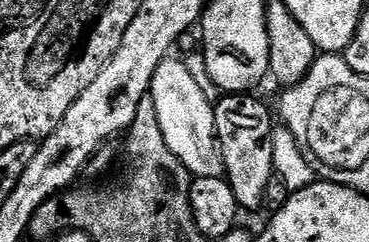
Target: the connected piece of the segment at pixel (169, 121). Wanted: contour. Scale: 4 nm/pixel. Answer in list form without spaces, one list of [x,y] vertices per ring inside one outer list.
[[[167,58],[153,74],[150,93],[165,144],[187,171],[197,178],[217,178],[223,175],[221,153],[215,132],[214,106],[181,59]]]

